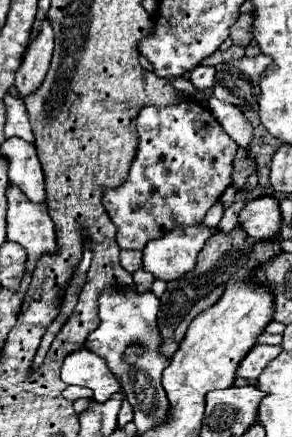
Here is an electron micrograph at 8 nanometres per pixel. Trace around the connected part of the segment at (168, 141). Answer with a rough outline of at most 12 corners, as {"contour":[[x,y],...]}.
{"contour":[[198,102],[146,106],[104,208],[122,250],[200,224],[238,150]]}

